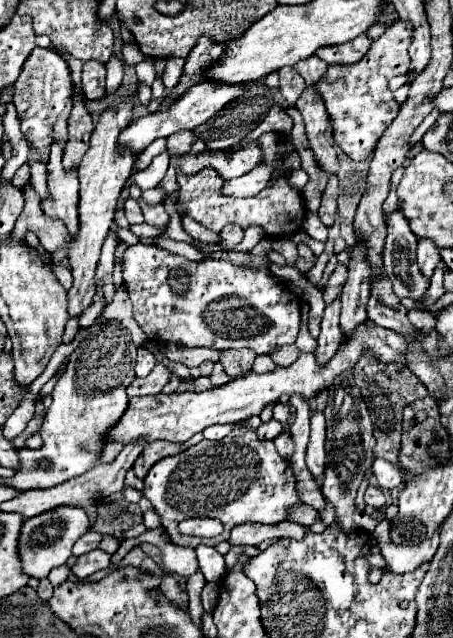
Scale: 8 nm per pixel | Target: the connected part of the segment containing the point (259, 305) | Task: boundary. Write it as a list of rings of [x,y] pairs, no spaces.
[[[135,244],[123,256],[123,280],[131,292],[133,316],[149,340],[177,342],[189,348],[249,348],[255,354],[271,354],[273,350],[293,344],[301,326],[301,298],[265,268],[251,268],[225,260],[205,258],[191,262],[183,256],[161,250],[153,244]]]

